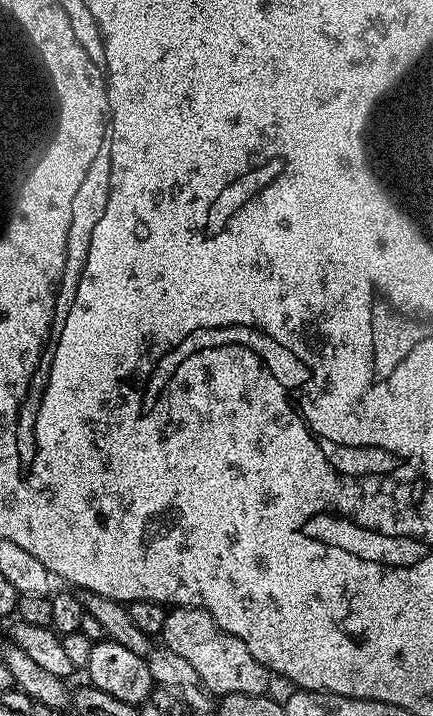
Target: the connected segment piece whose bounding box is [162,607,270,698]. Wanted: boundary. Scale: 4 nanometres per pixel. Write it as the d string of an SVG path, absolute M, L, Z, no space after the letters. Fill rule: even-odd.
M173 607L166 618L162 644L174 654L182 654L182 658L194 666L198 678L202 678L209 693L217 697L223 698L230 694L262 696L269 691L268 669L258 662L258 658L254 658L254 654L250 654L250 650L246 650L246 642L222 630L222 626L218 626L218 622L214 622L214 618L203 608Z

